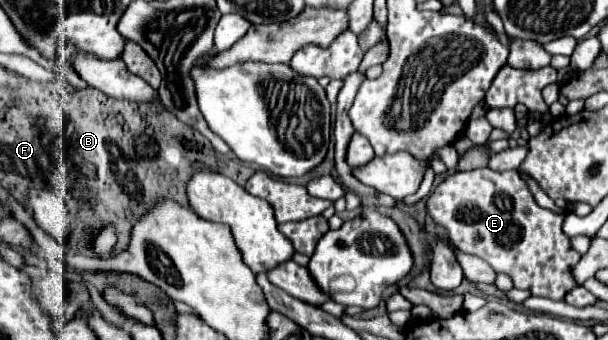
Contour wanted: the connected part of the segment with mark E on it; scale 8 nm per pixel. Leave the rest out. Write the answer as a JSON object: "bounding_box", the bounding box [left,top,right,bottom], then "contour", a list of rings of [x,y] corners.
{"bounding_box":[428,168,580,300],"contour":[[[476,168],[446,176],[430,196],[428,210],[434,222],[446,228],[458,250],[486,260],[500,274],[508,274],[514,288],[562,300],[576,286],[572,266],[576,266],[580,254],[562,232],[564,216],[538,206],[516,170],[494,172],[490,168]]]}

